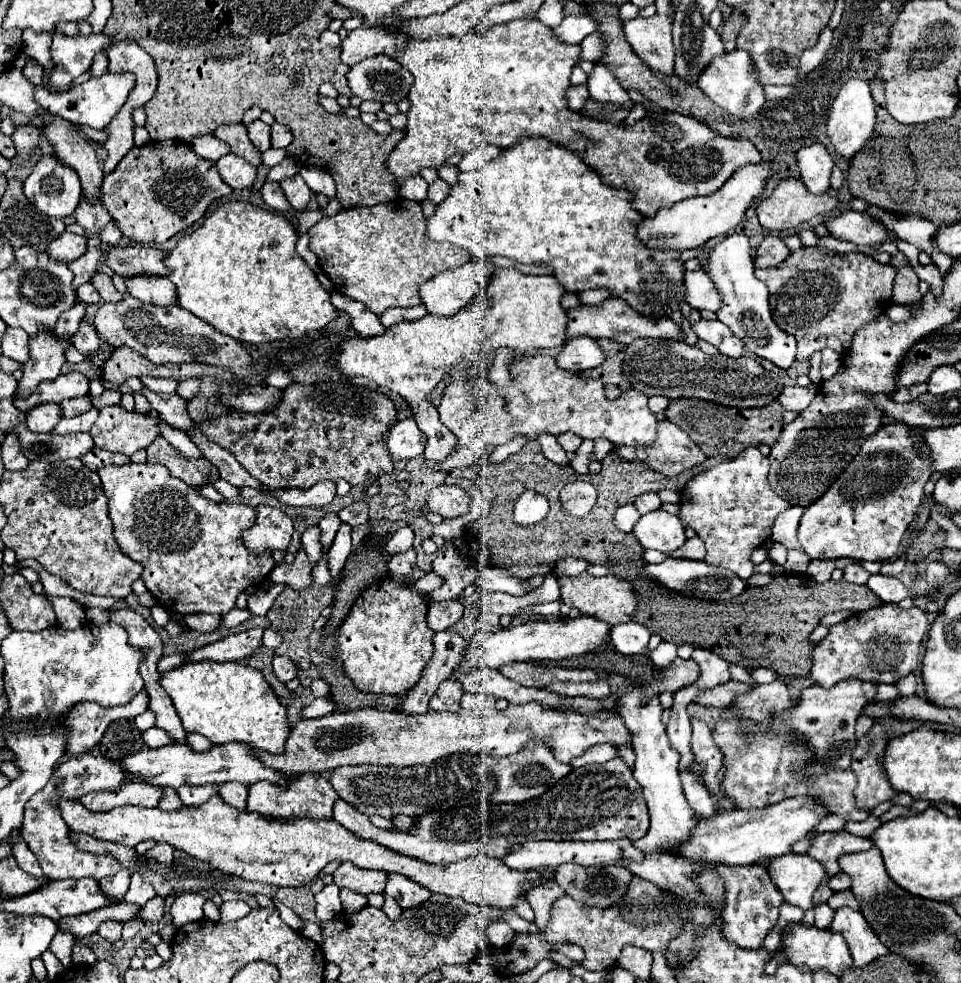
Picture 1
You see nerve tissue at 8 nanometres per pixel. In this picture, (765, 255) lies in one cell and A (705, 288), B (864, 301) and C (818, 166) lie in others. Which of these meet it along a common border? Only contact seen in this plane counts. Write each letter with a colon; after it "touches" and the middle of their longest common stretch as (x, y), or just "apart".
A: apart
B: touches (774, 266)
C: apart

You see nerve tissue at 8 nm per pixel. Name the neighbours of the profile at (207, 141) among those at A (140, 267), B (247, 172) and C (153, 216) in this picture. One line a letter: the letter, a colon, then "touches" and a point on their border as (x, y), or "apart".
A: apart
B: touches (222, 156)
C: touches (198, 154)

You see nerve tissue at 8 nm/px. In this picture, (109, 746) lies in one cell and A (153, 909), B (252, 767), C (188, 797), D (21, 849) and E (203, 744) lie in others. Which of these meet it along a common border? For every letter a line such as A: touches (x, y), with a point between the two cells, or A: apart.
A: apart
B: touches (133, 753)
C: apart
D: apart
E: apart

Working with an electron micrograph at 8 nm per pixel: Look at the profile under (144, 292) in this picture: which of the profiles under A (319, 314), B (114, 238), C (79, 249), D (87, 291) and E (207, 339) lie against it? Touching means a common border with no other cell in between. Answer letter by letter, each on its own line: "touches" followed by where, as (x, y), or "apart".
A: touches (174, 288)
B: apart
C: apart
D: apart
E: touches (148, 302)

